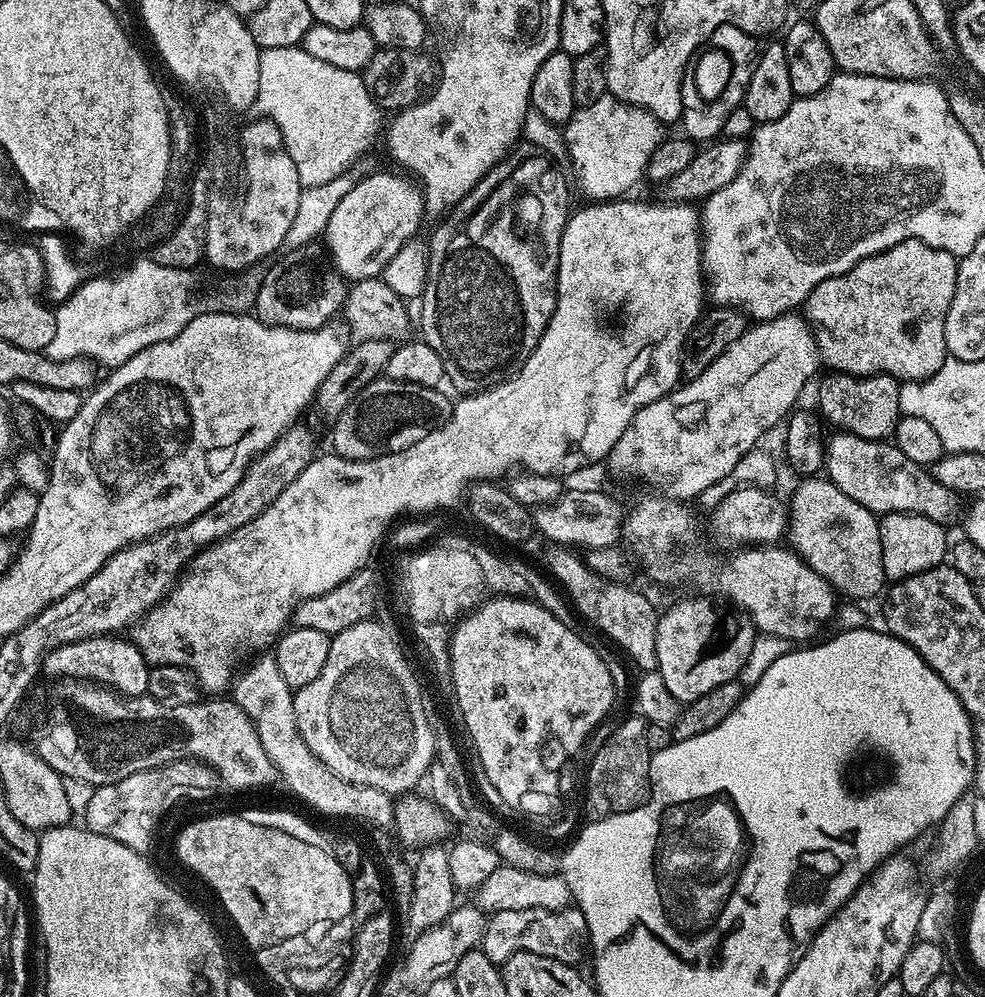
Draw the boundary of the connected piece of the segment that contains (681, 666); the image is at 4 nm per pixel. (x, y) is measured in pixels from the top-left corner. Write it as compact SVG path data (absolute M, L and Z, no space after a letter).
M680 600L673 608L668 608L659 613L656 622L656 667L662 674L662 678L666 682L666 687L670 690L670 694L674 694L674 698L678 698L681 705L694 702L698 698L702 698L702 694L707 694L708 691L714 690L714 686L722 686L722 682L730 682L739 677L742 666L746 666L746 658L750 658L750 650L754 646L757 633L754 631L751 623L743 622L739 624L736 620L720 620L720 612L712 604L703 604L700 600Z

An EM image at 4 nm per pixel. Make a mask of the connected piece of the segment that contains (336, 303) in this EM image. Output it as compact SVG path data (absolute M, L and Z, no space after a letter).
M313 242L285 251L280 258L268 273L263 273L254 305L256 319L279 328L325 327L331 321L328 319L345 307L350 291L344 276L333 264L329 249L323 243Z

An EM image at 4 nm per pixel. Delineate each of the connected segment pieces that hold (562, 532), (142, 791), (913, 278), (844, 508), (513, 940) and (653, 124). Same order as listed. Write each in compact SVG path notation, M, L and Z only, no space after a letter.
M567 489L552 504L543 504L533 509L533 527L556 546L579 548L613 547L621 537L622 512L611 500L596 490Z
M175 760L160 768L130 774L130 778L122 778L118 782L95 785L90 806L82 813L82 820L89 832L114 838L114 842L122 842L122 846L130 846L130 850L148 854L160 819L179 800L204 800L214 795L216 787L221 787L221 784L220 775L208 764L200 760Z
M903 240L888 248L884 252L875 252L867 256L862 262L858 262L849 272L843 272L840 276L826 278L826 282L818 282L806 301L806 318L812 325L816 334L816 347L820 350L821 361L833 372L849 372L851 376L878 376L887 374L895 380L907 382L909 380L926 380L934 375L944 365L948 356L946 346L946 314L950 310L950 302L954 302L954 286L956 285L957 257L951 256L946 250L930 246L921 240Z
M807 477L801 479L799 481L800 486L795 490L792 500L789 501L789 531L788 531L788 540L793 548L793 551L796 552L797 555L801 556L803 560L811 566L812 569L820 576L826 578L829 585L831 585L837 593L841 595L848 595L849 599L857 600L860 602L865 602L864 600L868 600L874 597L876 594L883 593L883 590L886 586L887 576L885 574L884 567L882 566L882 548L881 548L881 532L880 532L880 524L879 519L875 513L872 513L860 503L856 502L848 495L844 494L842 491L838 490L836 486L832 483L831 480L822 477Z
M541 908L530 910L502 910L491 913L484 929L482 951L490 962L498 966L519 952L533 952L554 958L563 964L579 965L580 959L586 956L590 945L588 943L588 927L586 918L579 910L551 912Z
M605 94L594 102L594 106L577 108L568 123L563 125L562 133L566 160L572 163L572 172L576 175L576 184L588 195L592 202L601 200L619 200L635 186L639 180L645 179L644 170L660 141L665 139L661 121L650 115L645 108L635 108L633 104L624 104L611 94Z

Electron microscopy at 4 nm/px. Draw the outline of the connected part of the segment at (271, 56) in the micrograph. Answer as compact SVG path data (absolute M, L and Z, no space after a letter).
M303 46L294 48L266 48L261 51L258 66L258 94L254 105L261 117L273 120L282 130L282 138L286 142L286 150L290 158L294 158L294 166L298 166L298 178L301 188L322 186L322 182L331 182L346 169L352 167L355 160L369 151L368 148L382 132L382 109L376 104L370 89L364 84L360 72L338 70L338 66L330 66L330 62L322 62L322 58L314 58Z

